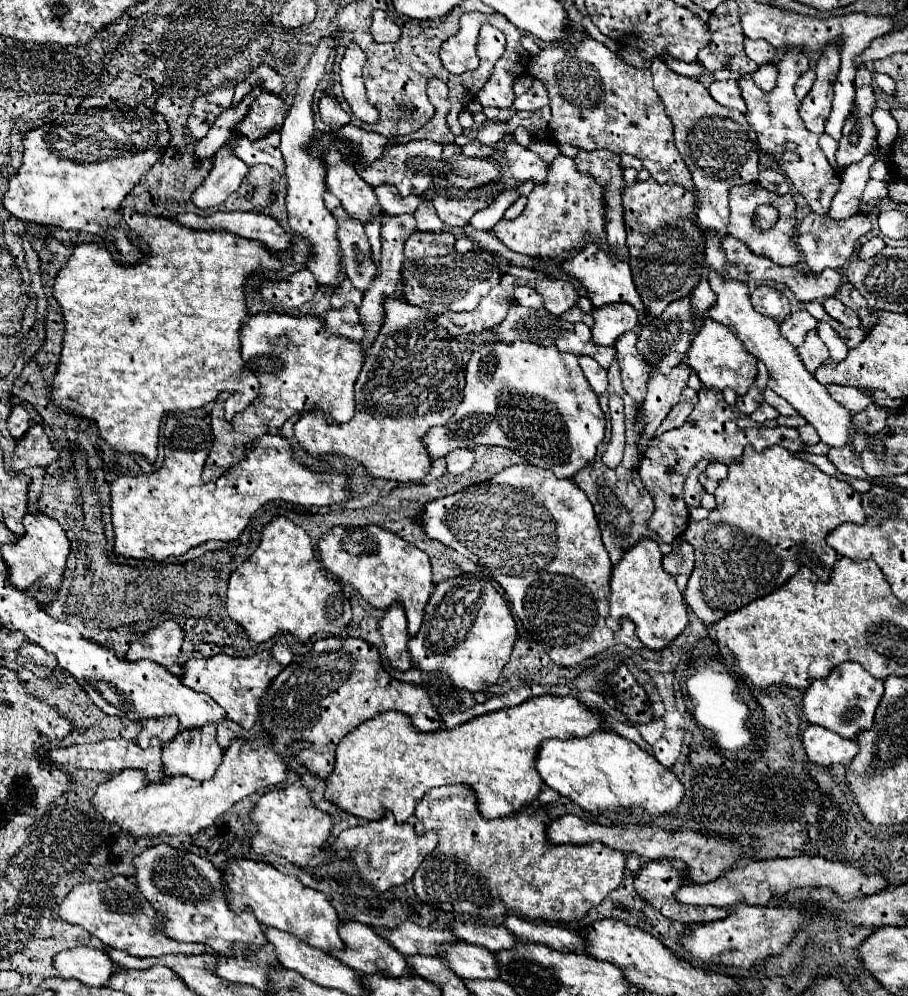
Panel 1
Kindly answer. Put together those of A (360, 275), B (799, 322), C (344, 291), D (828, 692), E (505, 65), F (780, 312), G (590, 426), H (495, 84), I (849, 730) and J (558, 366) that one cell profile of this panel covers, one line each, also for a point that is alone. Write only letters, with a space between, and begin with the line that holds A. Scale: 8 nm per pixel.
A
B
C
D I
E H
F
G J

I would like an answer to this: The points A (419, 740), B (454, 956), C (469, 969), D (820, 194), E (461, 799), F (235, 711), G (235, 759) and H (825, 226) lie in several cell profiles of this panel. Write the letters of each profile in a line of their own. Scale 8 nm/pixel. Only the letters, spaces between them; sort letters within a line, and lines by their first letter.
A
B C
D
E
F
G
H

